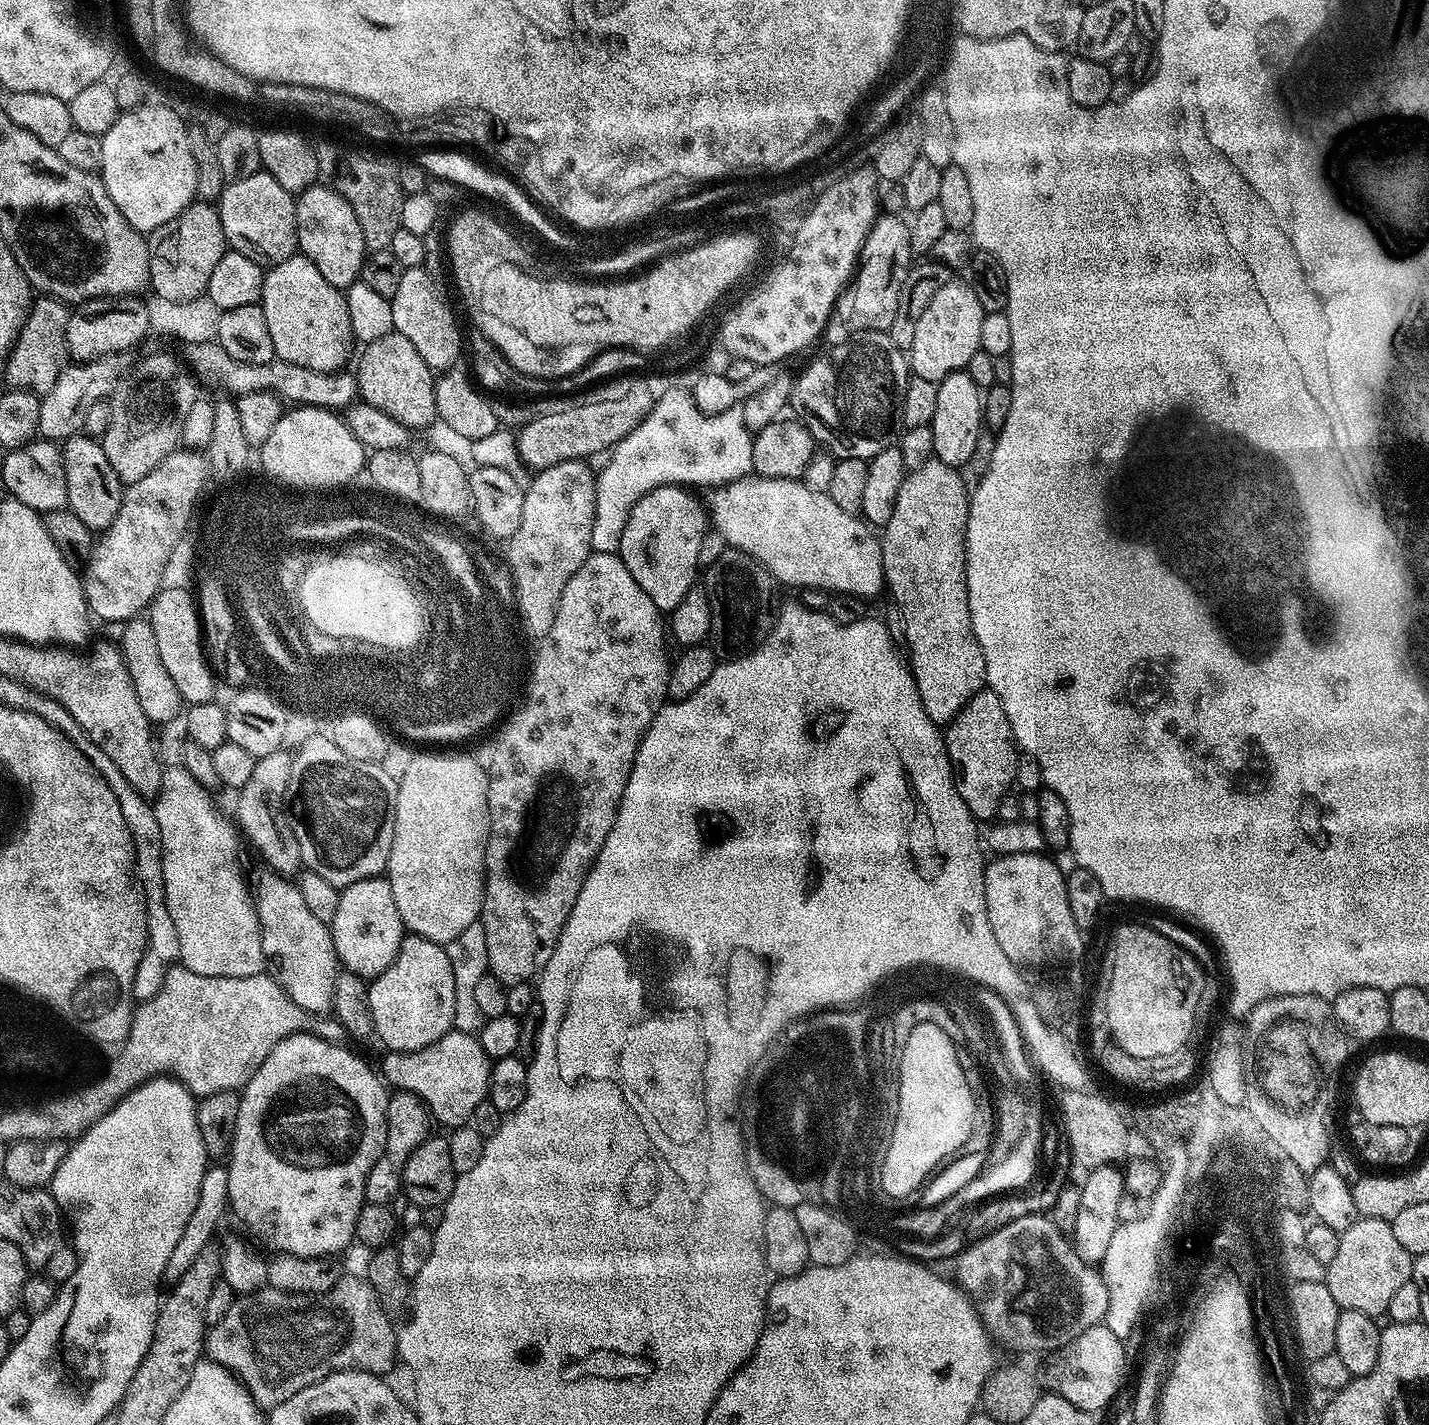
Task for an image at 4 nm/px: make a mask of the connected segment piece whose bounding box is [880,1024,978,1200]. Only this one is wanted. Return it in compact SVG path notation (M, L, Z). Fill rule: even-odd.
M932 1024L916 1025L906 1039L902 1051L901 1068L904 1070L904 1096L900 1096L900 1124L896 1124L896 1136L890 1141L889 1152L882 1162L881 1190L885 1197L892 1200L904 1200L911 1192L920 1188L920 1183L943 1162L947 1156L956 1156L962 1142L970 1138L973 1128L977 1127L976 1100L972 1097L972 1088L968 1085L968 1076L960 1065L960 1056L956 1053L957 1041L949 1038L945 1030Z

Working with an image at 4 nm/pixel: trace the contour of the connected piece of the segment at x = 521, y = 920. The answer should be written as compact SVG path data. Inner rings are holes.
M615 552L589 554L586 562L582 562L582 566L574 570L574 574L570 574L570 582L566 582L566 590L562 590L555 618L556 624L553 624L548 640L544 641L540 660L537 660L528 707L516 715L512 724L507 724L503 735L494 741L492 748L486 753L488 845L484 855L484 905L480 911L479 921L485 928L486 949L489 955L488 971L491 976L498 978L498 982L506 986L535 981L546 966L546 962L550 962L550 954L554 954L556 943L562 934L562 926L566 926L566 918L570 918L570 910L574 910L574 902L578 902L578 890L582 890L582 882L592 869L598 850L602 850L614 826L622 790L626 790L626 782L630 778L630 770L634 766L640 740L644 737L644 731L650 726L652 719L656 717L656 711L665 703L668 696L670 661L666 656L664 645L665 617L660 608L654 606L654 602L650 602L646 590L642 590L642 586L634 582L634 574L626 570L619 554Z

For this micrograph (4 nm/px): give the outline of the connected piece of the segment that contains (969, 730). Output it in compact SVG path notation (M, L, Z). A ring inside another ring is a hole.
M981 688L966 706L953 720L948 721L943 729L944 745L948 751L948 757L952 763L952 777L956 783L958 794L962 794L962 802L970 810L970 814L978 822L992 822L996 820L996 811L1004 796L1013 791L1016 784L1016 765L1018 763L1018 745L1014 734L1010 730L1010 718L1006 718L1006 710L1002 710L1002 702L998 694L994 694L991 688Z

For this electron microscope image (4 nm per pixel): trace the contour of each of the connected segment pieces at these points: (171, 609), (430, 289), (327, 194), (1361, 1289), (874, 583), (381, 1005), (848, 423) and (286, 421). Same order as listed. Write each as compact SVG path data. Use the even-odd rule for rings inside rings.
M187 587L180 589L161 588L156 593L156 597L146 609L146 618L150 626L154 626L154 638L158 642L158 655L162 657L162 663L170 673L170 679L174 686L178 686L178 694L185 705L201 704L207 700L213 699L212 693L212 672L208 669L210 665L209 657L206 655L205 641L202 639L202 623L200 613L197 607L197 601L193 593Z
M427 267L406 268L398 291L392 296L395 331L406 334L410 343L422 354L422 358L434 370L448 370L460 356L462 350L462 328L456 325L456 316L444 301L436 280L427 272Z
M319 182L296 196L296 217L298 218L298 248L314 266L318 266L322 278L330 286L347 290L360 280L366 249L362 238L362 226L350 210L350 202L342 198L335 188Z
M1365 1216L1340 1233L1338 1255L1327 1265L1326 1283L1341 1310L1358 1310L1375 1318L1387 1313L1393 1294L1412 1278L1413 1259L1398 1243L1389 1221Z
M749 474L717 487L711 496L710 520L720 531L725 540L723 543L750 554L781 585L789 584L795 590L819 588L829 594L857 598L869 598L885 591L882 550L877 533L859 515L837 506L827 492L810 490L800 480L775 480Z
M405 935L394 962L390 962L390 966L368 985L368 1005L375 1039L380 1039L389 1052L413 1052L438 1042L438 1038L453 1031L454 998L454 966L450 966L447 947L421 936Z
M860 332L846 342L831 345L827 350L829 352L825 356L810 361L808 369L795 377L791 407L805 408L813 416L808 424L808 433L817 445L827 446L833 453L840 452L836 454L843 454L847 458L869 461L882 450L893 447L898 432L898 405L908 385L910 365L905 353L894 346L887 332Z
M293 407L274 426L270 438L261 445L264 468L292 480L295 484L336 484L366 467L366 450L354 438L347 423L327 408Z

